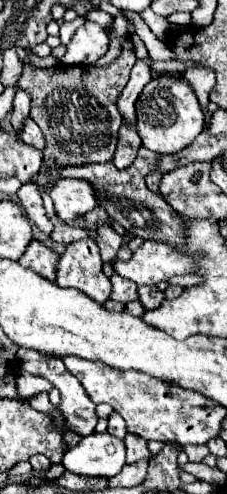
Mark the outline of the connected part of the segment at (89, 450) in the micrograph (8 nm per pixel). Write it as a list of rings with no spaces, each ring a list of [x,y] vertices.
[[[92,433],[66,451],[62,465],[66,471],[84,477],[114,477],[124,467],[124,441],[110,433]]]

